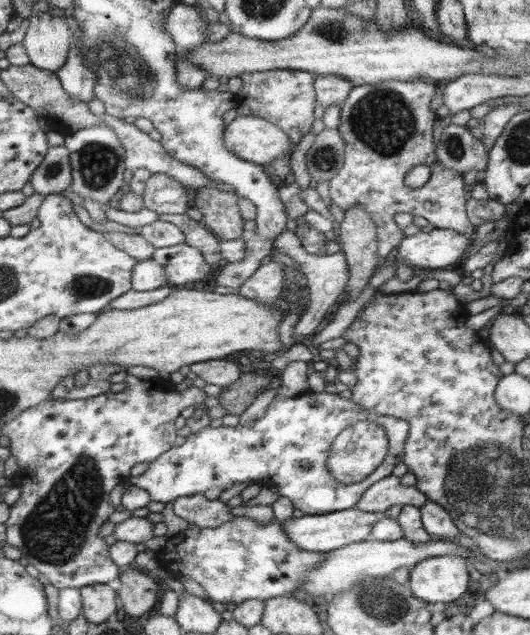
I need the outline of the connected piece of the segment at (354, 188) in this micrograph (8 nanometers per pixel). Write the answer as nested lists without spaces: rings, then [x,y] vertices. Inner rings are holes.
[[[417,77],[416,79],[409,79],[408,81],[398,81],[397,79],[389,79],[388,81],[379,81],[378,83],[371,83],[370,85],[361,85],[354,87],[353,90],[349,91],[349,95],[345,97],[345,101],[343,101],[343,105],[340,107],[340,115],[339,115],[339,126],[336,131],[340,134],[344,144],[344,160],[343,165],[340,167],[340,170],[332,175],[328,181],[328,194],[330,201],[339,207],[343,212],[345,209],[349,209],[349,207],[361,207],[365,213],[369,213],[369,217],[371,217],[371,221],[373,221],[373,225],[375,225],[375,233],[377,235],[377,255],[380,260],[389,260],[393,251],[396,249],[396,246],[401,241],[402,238],[402,230],[399,229],[397,224],[393,222],[393,215],[397,213],[399,216],[409,216],[412,217],[414,215],[420,215],[427,219],[428,223],[431,223],[435,228],[439,229],[453,229],[455,233],[459,233],[459,235],[463,235],[463,237],[467,237],[467,239],[473,241],[474,234],[476,230],[476,226],[474,226],[467,217],[465,213],[465,197],[463,197],[463,180],[462,174],[457,173],[457,171],[453,171],[453,169],[443,169],[443,167],[439,167],[437,163],[435,163],[434,156],[434,144],[433,144],[433,123],[438,118],[437,114],[431,108],[429,108],[429,102],[436,95],[436,90],[439,89],[440,84],[435,82],[426,81],[421,77]],[[425,164],[429,166],[431,169],[431,177],[427,179],[427,183],[422,185],[421,187],[417,187],[417,189],[411,189],[411,187],[407,187],[405,185],[405,174],[411,170],[411,168],[419,165]]]

